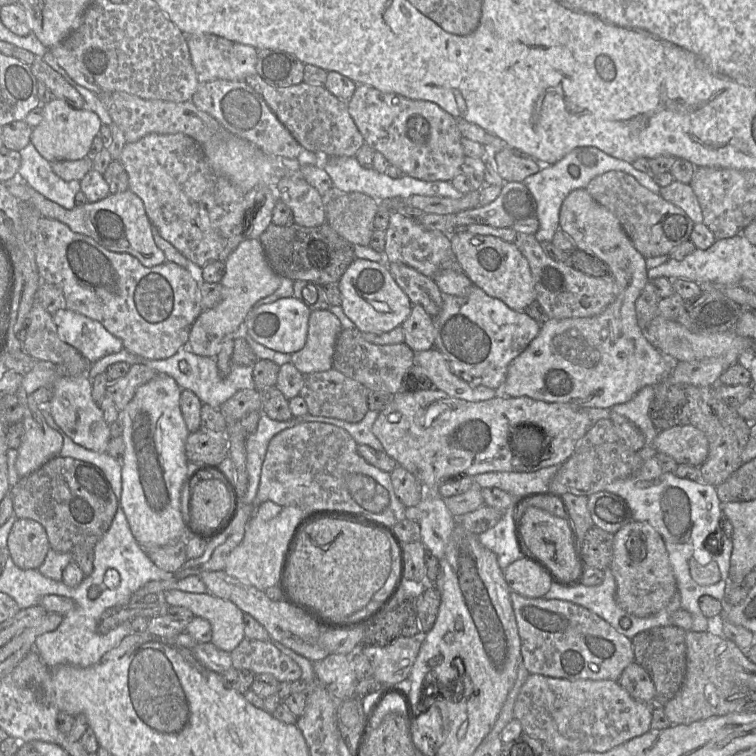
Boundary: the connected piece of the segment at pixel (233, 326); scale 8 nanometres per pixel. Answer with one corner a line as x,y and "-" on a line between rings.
246,239
224,261
225,274
220,281
222,288
222,300
213,308
204,310
192,325
188,348
196,355
215,358
220,350
223,340
228,335
239,335
243,322
253,305
261,299
272,295
280,286
279,277
269,266
262,244
259,240

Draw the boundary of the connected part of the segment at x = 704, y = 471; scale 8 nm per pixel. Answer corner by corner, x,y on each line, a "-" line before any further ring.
669,375
655,386
650,417
658,431
691,425
706,435
709,442
709,455
699,467
704,481
701,484
717,487
742,465
741,454
749,438
751,423
741,417
734,406
718,398
714,386
700,387
677,383

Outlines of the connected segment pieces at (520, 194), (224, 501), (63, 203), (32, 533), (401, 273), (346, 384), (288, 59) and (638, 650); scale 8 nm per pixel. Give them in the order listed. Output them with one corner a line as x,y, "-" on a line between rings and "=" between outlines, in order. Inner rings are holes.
505,182
492,202
454,215
454,227
472,224
512,228
517,222
536,217
536,201
523,182
=
217,479
199,483
193,493
193,528
211,534
217,530
232,507
232,497
224,484
=
31,142
19,153
21,156
19,179
65,209
76,207
75,196
81,190
80,181
64,181
57,176
51,163
41,156
=
32,519
16,520
7,547
14,563
21,569
38,569
51,548
44,527
=
389,263
388,269
412,305
422,306
426,313
433,318
439,315
443,304
443,294
434,278
426,277
401,263
=
332,368
328,371
313,372
304,375
301,396
308,407
308,413
313,416
335,418
349,423
363,420
367,412
368,396
370,390
361,383
346,377
338,370
=
258,50
256,74
268,83
291,86
303,82
305,64
293,54
281,50
=
675,626
656,627
631,639
635,663
644,668
655,686
655,706
663,706
680,690
686,673
686,631

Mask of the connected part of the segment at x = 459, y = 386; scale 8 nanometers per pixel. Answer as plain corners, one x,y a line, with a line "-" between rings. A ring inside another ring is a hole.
435,348
415,353
415,364
423,369
436,389
450,397
469,402
486,401
497,397
496,390
462,379
455,373
450,361

